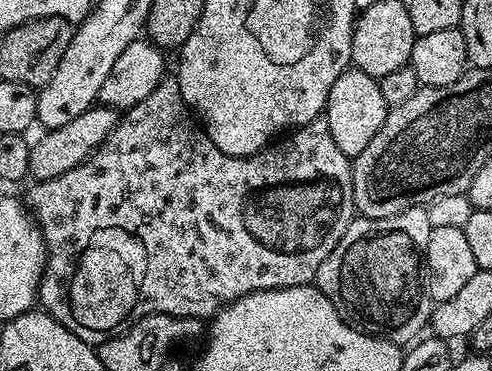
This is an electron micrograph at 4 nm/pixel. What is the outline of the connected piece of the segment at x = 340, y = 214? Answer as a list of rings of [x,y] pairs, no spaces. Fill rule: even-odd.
[[[164,77],[157,85],[157,89],[153,89],[153,93],[149,93],[149,97],[145,97],[145,101],[126,108],[126,110],[122,112],[119,124],[115,126],[113,133],[109,133],[109,137],[105,142],[103,142],[85,162],[77,165],[73,169],[69,169],[69,173],[61,173],[61,177],[38,180],[38,182],[34,184],[35,188],[28,193],[27,199],[25,198],[26,206],[29,208],[30,214],[35,220],[39,232],[43,234],[43,244],[47,247],[47,263],[43,267],[43,276],[39,282],[39,294],[37,296],[38,306],[46,311],[48,315],[55,318],[61,325],[65,325],[65,329],[69,329],[77,337],[81,337],[81,341],[98,345],[107,339],[112,339],[114,335],[119,335],[121,332],[126,331],[127,328],[133,326],[137,321],[141,321],[146,315],[178,315],[181,319],[206,320],[208,317],[214,317],[214,315],[216,315],[221,308],[226,307],[227,304],[237,301],[241,297],[245,297],[254,291],[285,289],[286,287],[306,287],[314,284],[317,269],[321,269],[321,261],[325,261],[325,257],[329,257],[329,253],[333,253],[337,241],[341,241],[345,229],[349,229],[352,219],[356,218],[357,215],[355,198],[351,196],[353,193],[351,164],[352,160],[348,155],[341,153],[341,149],[337,149],[337,145],[333,142],[333,133],[329,133],[329,125],[327,124],[326,118],[323,117],[315,119],[312,123],[306,123],[304,127],[292,130],[286,137],[272,142],[256,155],[226,155],[225,153],[221,153],[221,149],[217,149],[217,145],[213,145],[213,141],[207,136],[206,131],[204,131],[202,126],[193,118],[187,102],[181,97],[178,78]]]

